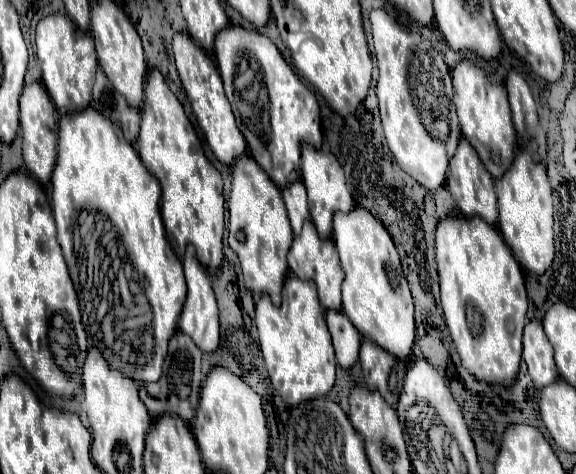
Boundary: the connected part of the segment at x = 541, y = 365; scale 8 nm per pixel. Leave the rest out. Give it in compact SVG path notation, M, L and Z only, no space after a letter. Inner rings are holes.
M531 320L525 326L523 360L527 362L529 376L537 390L545 388L547 384L553 384L559 378L555 360L553 360L553 352L551 352L551 342L547 340L543 332L541 320Z

